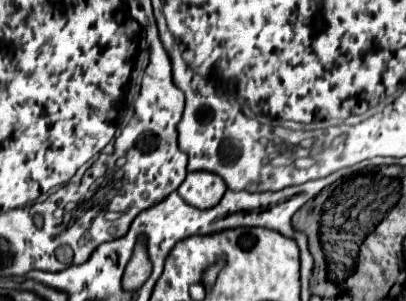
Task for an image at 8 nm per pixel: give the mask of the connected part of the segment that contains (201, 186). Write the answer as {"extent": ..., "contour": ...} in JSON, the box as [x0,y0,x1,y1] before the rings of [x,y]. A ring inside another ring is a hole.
{"extent":[178,172,226,208],"contour":[[[190,172],[186,180],[180,184],[178,194],[192,206],[196,208],[212,208],[220,202],[220,198],[226,192],[226,184],[222,182],[220,176],[212,172]]]}

